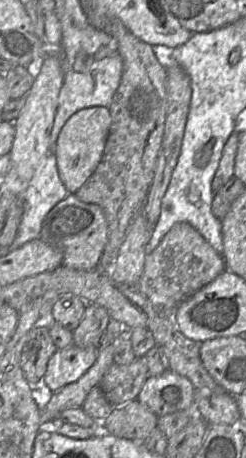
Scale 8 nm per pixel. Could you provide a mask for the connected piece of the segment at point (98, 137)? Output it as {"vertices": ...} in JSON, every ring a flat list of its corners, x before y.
{"vertices":[[92,106,74,113,60,131,54,145,54,154,56,156,59,177,69,193,75,194,98,166,103,155,111,122,111,114,108,107]]}

